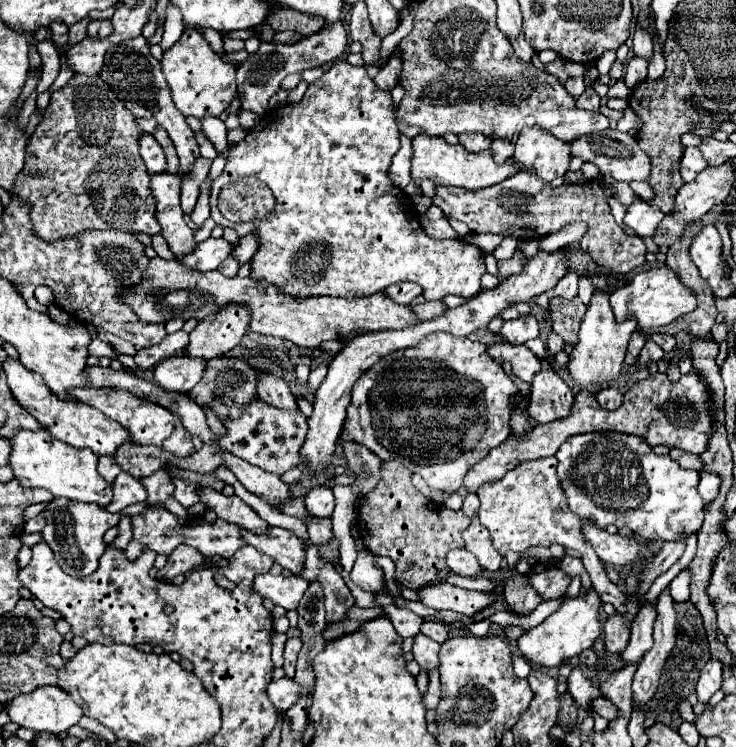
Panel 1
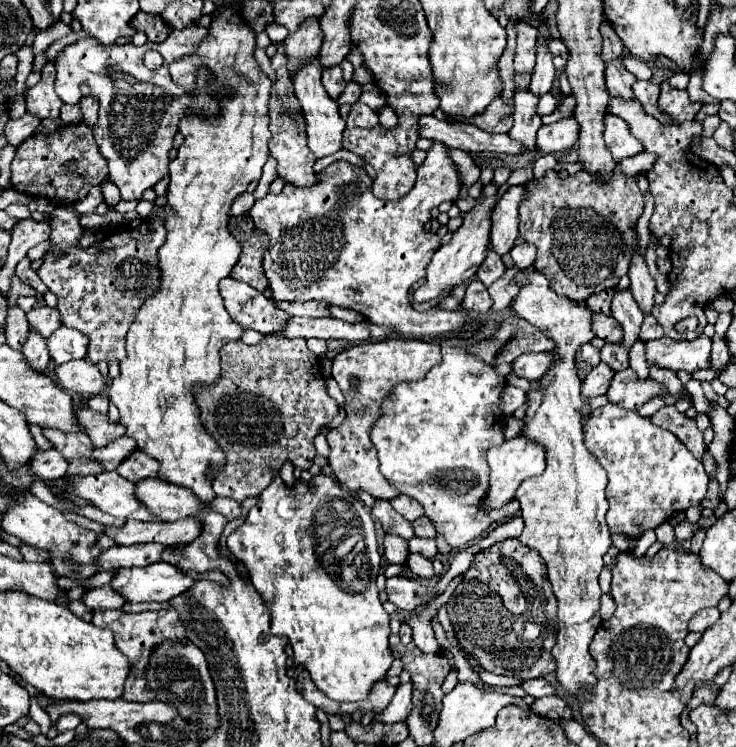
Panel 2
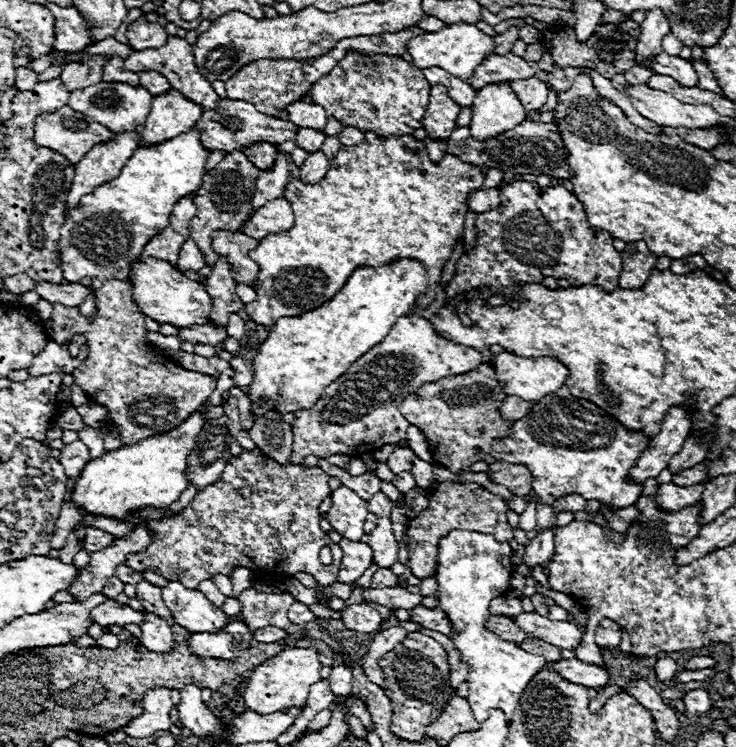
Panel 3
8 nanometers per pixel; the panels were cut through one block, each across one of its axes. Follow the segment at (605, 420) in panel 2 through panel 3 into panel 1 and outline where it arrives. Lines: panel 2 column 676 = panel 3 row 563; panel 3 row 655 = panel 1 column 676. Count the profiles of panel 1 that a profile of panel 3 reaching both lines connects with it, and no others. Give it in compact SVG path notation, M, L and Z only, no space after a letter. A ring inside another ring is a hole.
M588 432L570 436L560 450L558 458L558 478L566 494L568 506L582 520L596 522L598 528L614 524L616 528L628 526L638 536L648 540L676 540L680 532L696 532L704 522L704 502L698 494L700 472L682 468L670 456L654 454L644 436L630 436L624 432Z

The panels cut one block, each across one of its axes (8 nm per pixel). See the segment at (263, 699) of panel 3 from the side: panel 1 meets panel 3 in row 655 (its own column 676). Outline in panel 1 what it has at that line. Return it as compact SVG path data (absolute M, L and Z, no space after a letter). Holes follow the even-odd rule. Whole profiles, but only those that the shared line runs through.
M660 266L636 274L628 286L617 288L610 294L610 306L618 322L632 314L636 317L639 328L658 328L674 322L682 314L692 312L696 308L696 298L688 288L682 286L682 282L676 278L676 274L672 274L668 266Z

